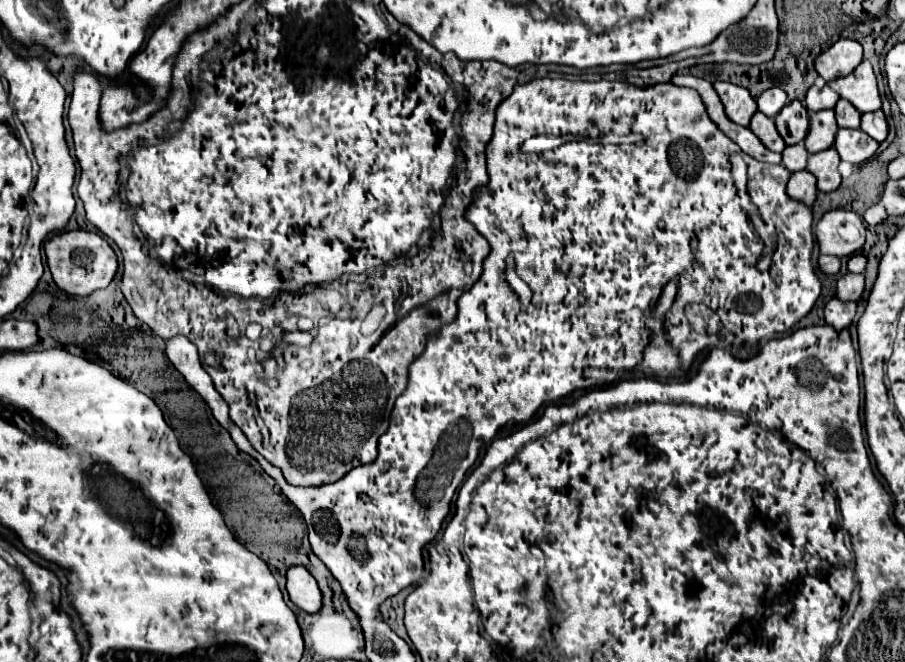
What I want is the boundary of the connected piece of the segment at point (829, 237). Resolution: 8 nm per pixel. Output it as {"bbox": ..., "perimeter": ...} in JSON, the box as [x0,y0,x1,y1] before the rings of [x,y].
{"bbox":[816,209,866,257],"perimeter":[[[832,209],[818,221],[816,241],[820,255],[850,257],[864,247],[866,229],[854,211]]]}

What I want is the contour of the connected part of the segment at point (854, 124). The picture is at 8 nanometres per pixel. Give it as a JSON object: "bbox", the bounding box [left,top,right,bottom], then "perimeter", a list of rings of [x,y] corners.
{"bbox":[834,99,860,129],"perimeter":[[[840,99],[834,107],[834,113],[836,113],[838,127],[850,127],[850,129],[860,127],[860,113],[856,113],[856,109],[852,109],[852,105],[848,105],[848,101]]]}

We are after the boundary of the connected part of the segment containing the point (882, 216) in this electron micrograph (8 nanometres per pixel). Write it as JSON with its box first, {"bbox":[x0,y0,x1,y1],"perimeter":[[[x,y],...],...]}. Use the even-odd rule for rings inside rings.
{"bbox":[862,205,888,225],"perimeter":[[[872,205],[872,207],[868,207],[864,213],[862,213],[862,221],[864,223],[868,223],[868,225],[878,225],[878,223],[882,223],[882,221],[886,221],[888,219],[888,215],[884,213],[884,207],[882,205]]]}

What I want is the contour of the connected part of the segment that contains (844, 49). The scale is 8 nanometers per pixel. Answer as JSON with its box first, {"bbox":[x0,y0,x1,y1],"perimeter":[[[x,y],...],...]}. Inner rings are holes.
{"bbox":[814,39,862,81],"perimeter":[[[840,39],[814,59],[814,69],[824,81],[844,77],[862,61],[862,45],[852,39]]]}

